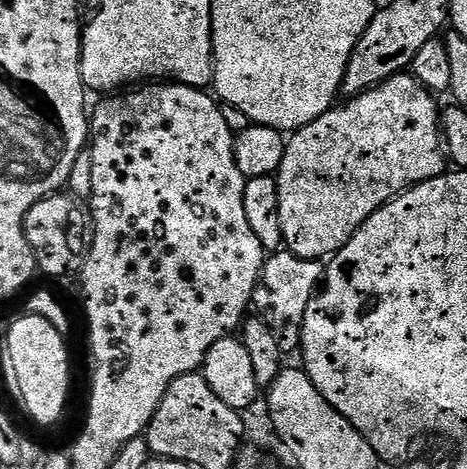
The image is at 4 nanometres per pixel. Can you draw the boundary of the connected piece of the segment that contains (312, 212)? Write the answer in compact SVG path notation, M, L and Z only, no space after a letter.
M399 74L366 89L359 96L330 108L316 122L298 129L286 141L284 162L276 173L280 190L280 230L285 247L309 260L322 260L339 252L377 208L407 188L441 176L448 168L442 138L440 104L412 74Z

